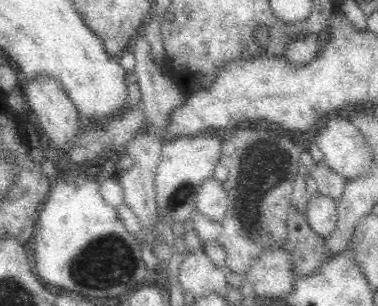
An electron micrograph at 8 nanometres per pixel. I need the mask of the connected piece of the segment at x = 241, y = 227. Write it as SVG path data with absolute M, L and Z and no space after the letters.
M236 128L228 133L227 141L222 154L222 165L228 168L230 173L230 191L228 210L222 222L214 223L205 218L196 208L192 210L190 221L192 228L199 235L202 244L217 240L226 249L228 260L224 269L227 272L237 272L244 277L247 267L258 254L266 248L278 249L282 242L286 242L286 218L293 194L295 176L299 173L298 162L303 152L298 144L294 144L288 136L276 132L276 130L262 130L262 128Z

